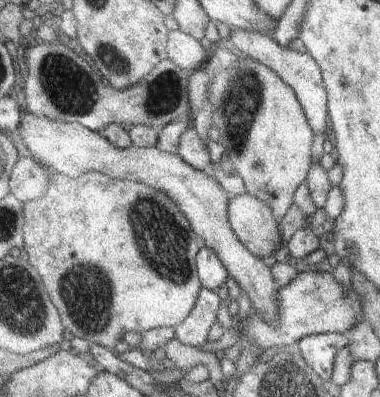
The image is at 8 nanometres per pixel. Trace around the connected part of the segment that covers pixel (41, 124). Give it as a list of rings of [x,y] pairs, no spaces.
[[[30,112],[23,116],[18,134],[34,159],[46,167],[54,167],[58,173],[76,179],[95,171],[115,180],[142,181],[166,193],[176,205],[180,205],[180,209],[184,211],[184,215],[205,245],[213,249],[223,261],[240,291],[248,297],[251,311],[257,312],[273,328],[281,323],[279,293],[282,287],[275,280],[271,267],[259,256],[254,255],[232,229],[229,219],[230,198],[212,173],[200,171],[192,167],[192,164],[187,164],[180,154],[162,151],[158,146],[139,148],[133,145],[122,149],[116,147],[99,131],[91,130],[84,124],[67,124]]]

